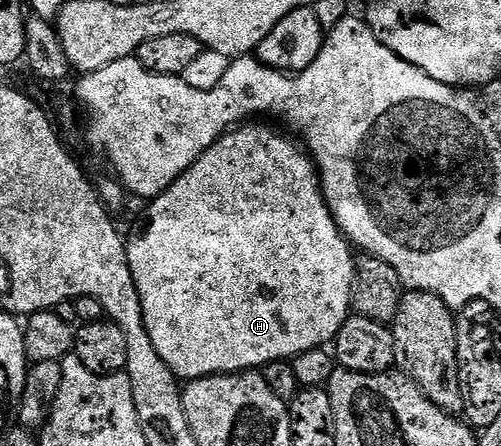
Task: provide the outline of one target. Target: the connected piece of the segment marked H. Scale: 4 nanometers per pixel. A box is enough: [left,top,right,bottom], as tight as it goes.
[127,121,355,381]

